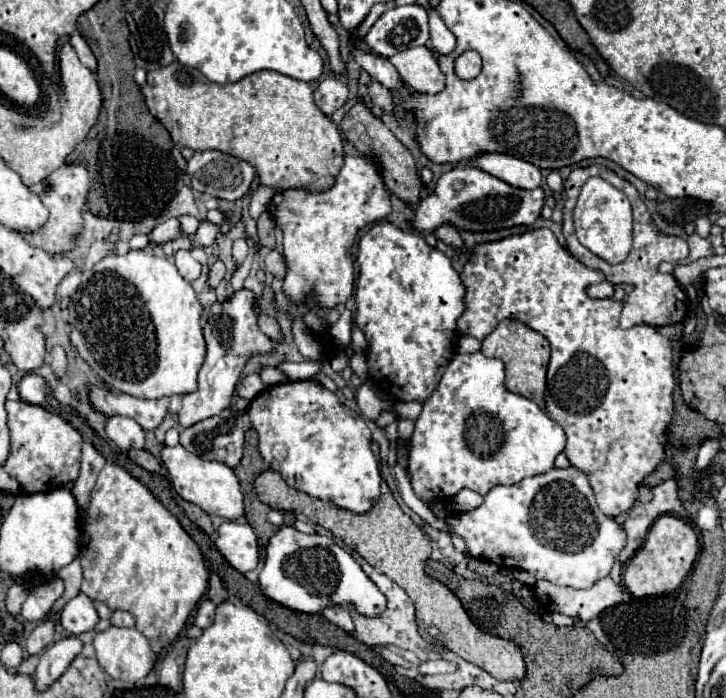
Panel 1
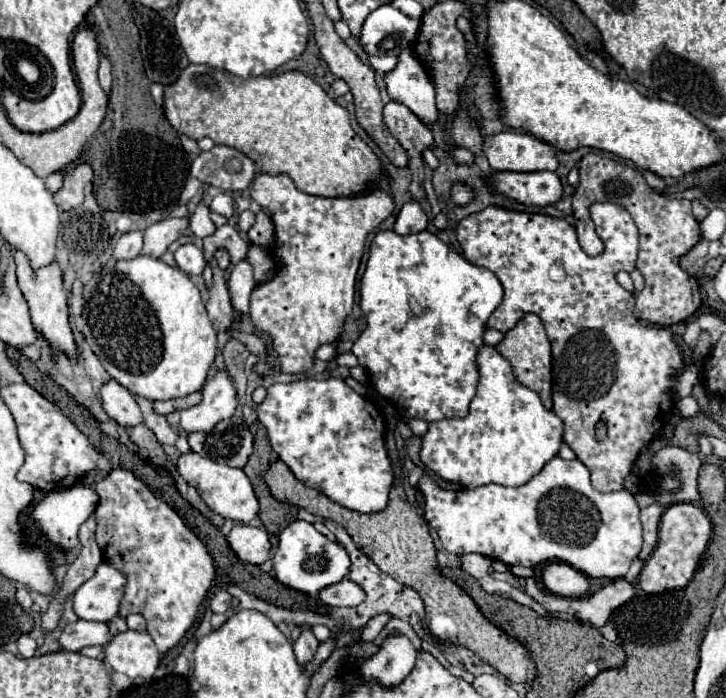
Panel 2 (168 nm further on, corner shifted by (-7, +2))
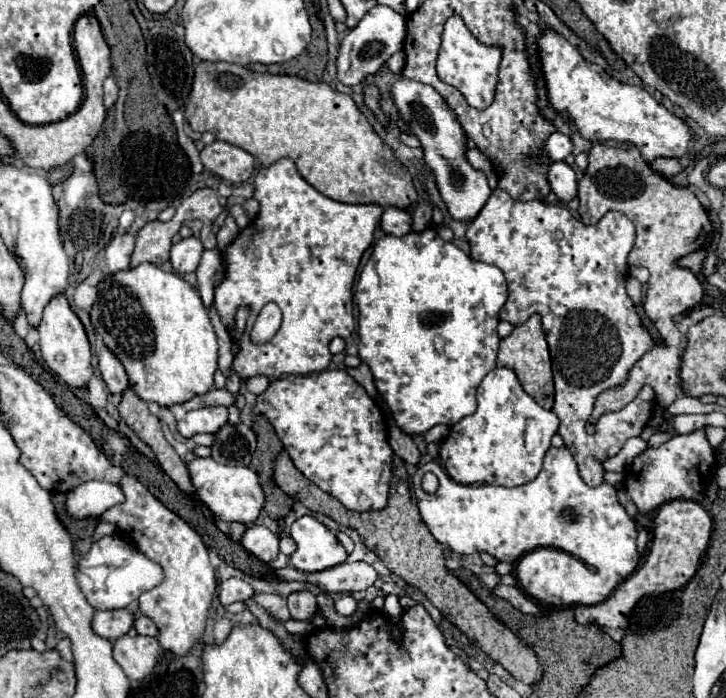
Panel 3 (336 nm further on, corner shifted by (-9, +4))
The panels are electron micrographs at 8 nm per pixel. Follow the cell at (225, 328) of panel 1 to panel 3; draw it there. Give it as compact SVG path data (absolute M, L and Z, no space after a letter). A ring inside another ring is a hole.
M207 406L199 410L187 412L185 420L177 422L177 432L185 438L195 434L215 434L223 424L227 424L227 408L225 406Z

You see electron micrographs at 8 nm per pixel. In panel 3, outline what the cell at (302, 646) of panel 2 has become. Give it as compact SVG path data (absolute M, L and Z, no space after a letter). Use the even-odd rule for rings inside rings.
M311 590L291 592L287 596L287 602L289 602L291 618L295 618L295 620L311 620L315 616L317 602L315 602L315 594Z

